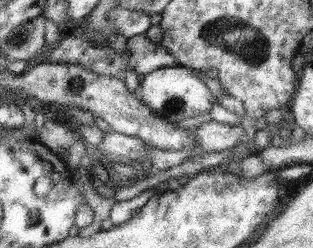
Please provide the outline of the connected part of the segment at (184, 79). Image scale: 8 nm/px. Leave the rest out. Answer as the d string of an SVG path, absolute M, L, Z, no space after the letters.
M181 66L162 67L145 74L140 78L136 92L140 92L141 100L153 112L173 123L205 114L216 102L215 96L203 81L202 73Z

